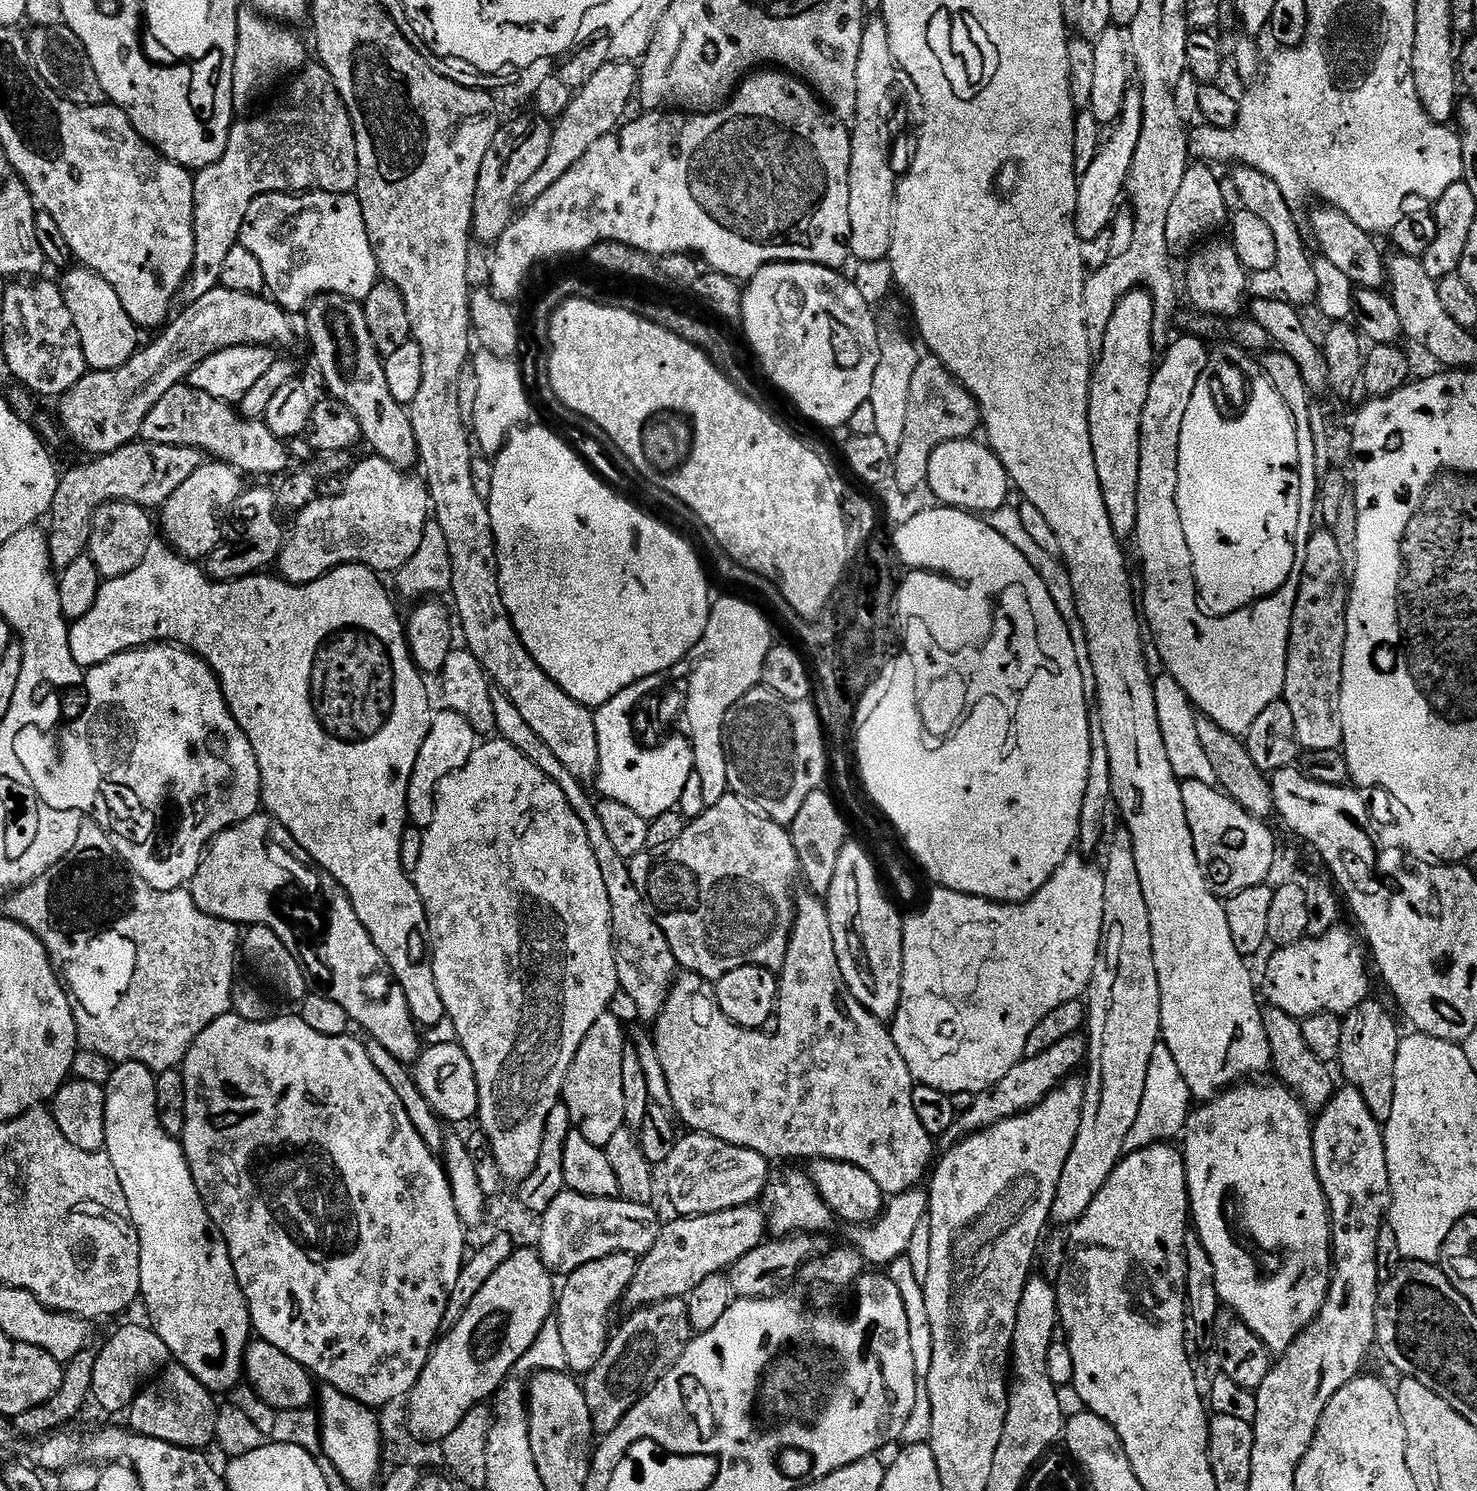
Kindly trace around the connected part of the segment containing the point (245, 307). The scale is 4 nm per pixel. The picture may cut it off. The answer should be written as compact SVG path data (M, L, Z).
M218 287L210 290L210 294L202 294L202 298L191 301L184 307L188 308L182 309L180 313L177 311L159 333L161 336L153 344L145 343L132 355L130 362L126 362L126 366L118 366L114 370L101 372L90 370L71 390L59 397L59 427L63 435L69 436L82 451L92 452L88 454L93 457L105 456L107 452L113 452L133 443L140 436L142 422L146 422L146 414L150 414L150 410L154 410L158 402L162 402L162 394L170 394L174 386L185 383L188 375L206 358L227 348L237 348L247 344L277 346L276 344L288 344L292 340L293 317L285 312L275 300L264 294Z

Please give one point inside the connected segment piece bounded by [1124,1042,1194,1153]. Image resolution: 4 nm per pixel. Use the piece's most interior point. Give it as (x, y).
(1167, 1102)

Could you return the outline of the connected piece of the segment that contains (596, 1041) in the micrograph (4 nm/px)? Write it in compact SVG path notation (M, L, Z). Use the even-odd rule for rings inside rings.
M612 1010L604 1012L602 1018L598 1018L598 1022L590 1026L586 1038L582 1038L582 1046L578 1046L574 1062L570 1062L562 1093L562 1103L570 1110L573 1129L580 1132L582 1138L603 1149L607 1149L610 1138L614 1138L614 1134L625 1127L626 1118L626 1094L622 1091L626 1028L624 1032L614 1013Z

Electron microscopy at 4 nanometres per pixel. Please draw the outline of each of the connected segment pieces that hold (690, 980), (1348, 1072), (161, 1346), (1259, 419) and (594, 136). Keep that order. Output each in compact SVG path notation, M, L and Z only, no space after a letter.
M807 894L808 896L797 895L796 901L796 921L792 927L792 937L790 938L790 946L786 950L786 962L783 968L778 973L778 1020L780 1016L780 1029L777 1030L773 1036L767 1036L767 1031L753 1030L750 1028L743 1028L737 1024L733 1024L730 1018L726 1018L726 1014L722 1010L722 1006L718 1006L718 998L716 997L716 990L713 981L702 978L698 974L693 972L681 971L677 975L676 983L673 984L670 991L668 991L668 997L666 1002L662 1006L660 1011L660 1017L654 1022L654 1043L658 1050L658 1062L662 1062L662 1070L666 1073L666 1082L670 1082L670 1096L672 1098L671 1107L678 1115L679 1121L685 1124L685 1129L701 1132L707 1136L713 1136L718 1138L722 1142L730 1142L734 1146L742 1146L743 1148L749 1148L754 1150L758 1154L768 1157L769 1161L776 1162L776 1160L792 1160L788 1162L800 1162L796 1160L805 1160L805 1162L811 1162L814 1160L837 1160L838 1162L850 1162L854 1166L858 1166L862 1170L866 1170L866 1174L870 1174L870 1178L874 1178L874 1182L878 1182L878 1186L883 1190L885 1197L891 1198L902 1194L906 1190L917 1187L921 1183L920 1179L927 1177L930 1172L930 1165L933 1163L934 1155L932 1156L932 1144L934 1144L934 1138L927 1132L922 1126L922 1122L918 1122L918 1114L914 1114L914 1102L912 1101L912 1090L914 1087L914 1081L910 1070L906 1066L906 1062L902 1058L902 1054L898 1054L898 1046L894 1042L891 1031L886 1027L885 1021L874 1018L874 1014L870 1014L870 1010L866 1010L866 1006L862 1006L862 1002L858 1002L858 998L854 998L854 994L850 994L850 986L846 986L846 978L842 978L842 966L838 966L838 950L834 950L834 934L830 930L830 918L828 917L828 910L825 901L821 897L815 894Z
M1375 998L1366 999L1357 1008L1350 1010L1343 1017L1343 1022L1338 1068L1344 1071L1344 1076L1348 1079L1345 1081L1356 1088L1362 1098L1366 1098L1370 1114L1374 1114L1380 1125L1384 1125L1390 1118L1394 1102L1394 1062L1398 1058L1402 1029Z
M128 1324L118 1329L104 1345L99 1345L94 1362L91 1399L108 1412L127 1413L136 1395L145 1385L157 1379L172 1360L166 1342L158 1338L153 1328L141 1324Z
M1228 342L1220 348L1217 352L1213 351L1208 357L1208 364L1202 370L1202 374L1198 378L1198 386L1194 386L1194 394L1190 394L1190 406L1186 406L1186 418L1182 418L1182 434L1178 442L1178 490L1176 491L1176 501L1178 502L1178 518L1182 518L1182 531L1186 534L1186 546L1190 546L1190 558L1192 559L1192 573L1196 579L1196 589L1198 599L1205 609L1213 617L1219 618L1221 616L1229 616L1232 612L1239 612L1241 608L1247 608L1255 602L1263 601L1265 598L1272 596L1278 589L1288 580L1293 571L1294 558L1296 557L1296 545L1300 535L1300 527L1298 526L1298 514L1300 513L1300 467L1298 466L1298 434L1296 424L1290 414L1289 407L1286 406L1282 394L1277 390L1272 380L1264 372L1263 367L1259 363L1256 364L1251 355L1243 352L1237 348L1235 344Z
M614 63L604 64L573 95L576 97L569 102L568 109L565 112L563 109L559 113L552 130L550 154L546 158L546 162L542 162L538 174L534 174L530 178L530 182L526 182L526 186L522 186L519 199L521 205L527 206L538 198L542 198L542 194L546 194L546 190L550 190L550 186L554 186L554 182L558 182L558 178L562 178L562 174L566 174L566 170L570 170L570 166L574 166L578 162L578 158L582 158L582 154L586 154L586 150L590 150L590 146L594 146L594 142L598 142L598 138L616 131L618 125L625 119L624 111L627 110L631 100L633 103L638 92L638 68L635 63L633 65Z

